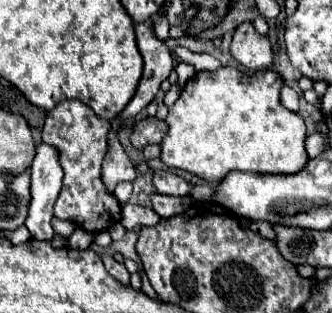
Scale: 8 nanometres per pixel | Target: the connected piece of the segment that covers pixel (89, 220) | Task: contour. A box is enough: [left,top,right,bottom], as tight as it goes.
[43,101,121,233]

